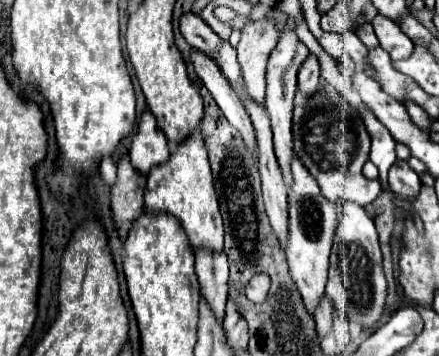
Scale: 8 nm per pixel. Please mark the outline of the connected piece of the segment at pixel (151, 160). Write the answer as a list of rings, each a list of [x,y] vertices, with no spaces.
[[[144,111],[138,133],[130,145],[130,163],[140,175],[148,175],[152,167],[162,165],[170,157],[170,147],[164,133],[158,129],[150,111]]]

